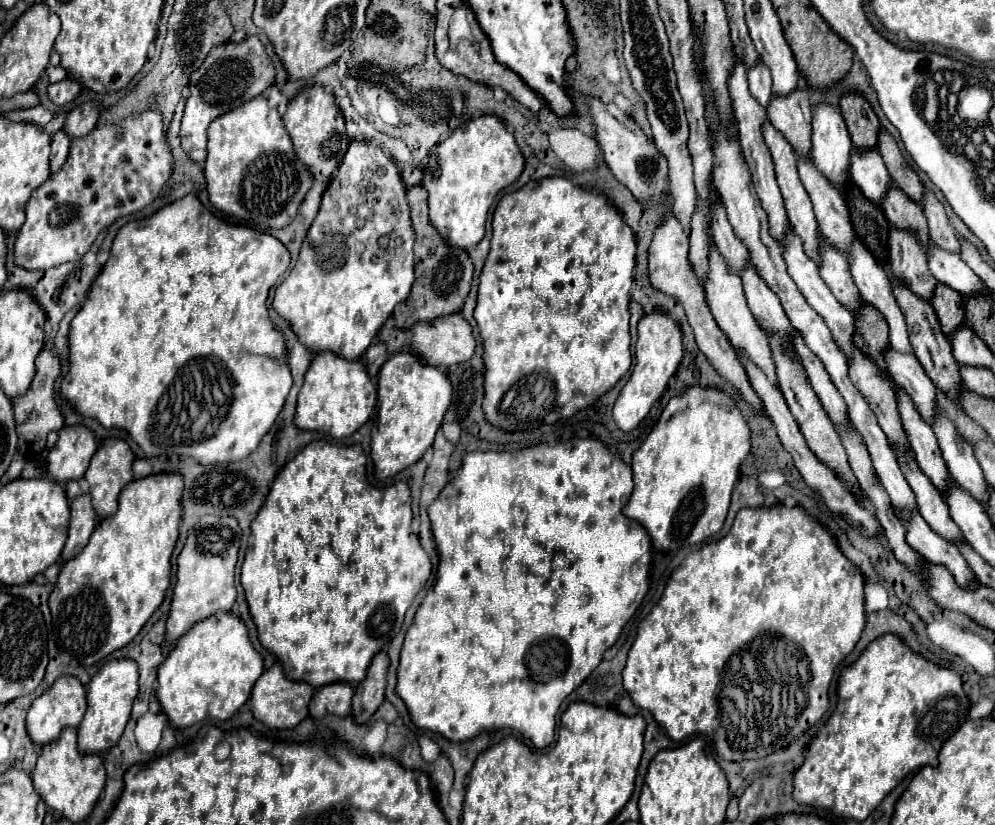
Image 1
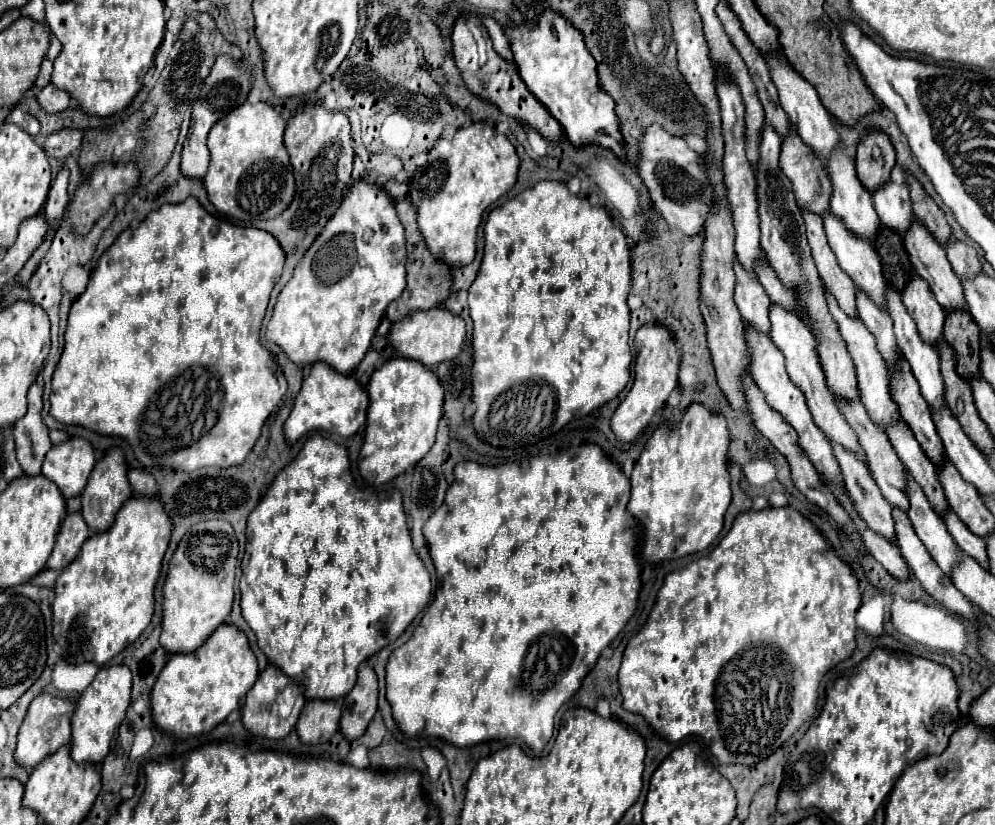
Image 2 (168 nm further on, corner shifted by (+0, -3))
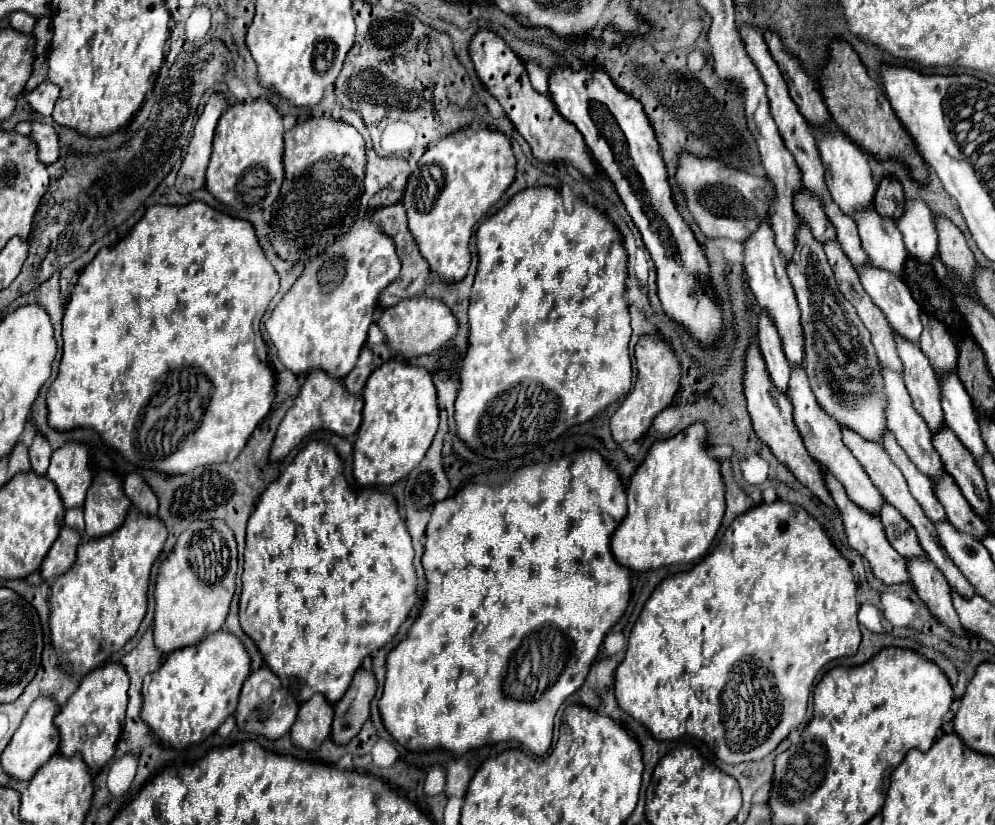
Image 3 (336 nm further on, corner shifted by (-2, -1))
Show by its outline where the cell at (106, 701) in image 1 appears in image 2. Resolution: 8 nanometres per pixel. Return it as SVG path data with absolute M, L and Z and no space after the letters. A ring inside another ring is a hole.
M105 665L81 693L71 717L71 757L77 763L101 763L113 749L115 737L131 703L131 671L125 665Z

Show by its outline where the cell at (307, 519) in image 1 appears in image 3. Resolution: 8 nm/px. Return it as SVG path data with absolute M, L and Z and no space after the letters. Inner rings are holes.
M311 441L297 453L293 463L281 473L281 477L265 489L263 497L257 503L255 513L251 515L251 521L247 523L247 547L245 547L245 565L243 565L243 577L241 577L243 591L239 597L239 621L241 621L243 631L259 647L265 663L273 669L273 673L277 673L281 679L297 677L297 685L301 693L295 693L295 697L299 703L307 701L315 693L325 695L329 703L339 701L339 697L343 697L343 693L347 691L347 685L351 685L351 677L361 667L363 659L369 657L373 651L381 649L385 643L393 641L399 627L409 617L411 609L415 607L419 599L417 573L413 567L413 545L411 545L411 537L407 533L405 521L399 515L397 501L387 493L361 493L355 497L355 507L351 507L351 503L347 503L349 493L351 489L343 475L343 461L337 455L337 451L325 441Z

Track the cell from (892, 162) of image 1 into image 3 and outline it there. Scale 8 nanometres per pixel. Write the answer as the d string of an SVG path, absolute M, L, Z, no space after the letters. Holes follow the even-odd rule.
M937 215L933 221L935 221L935 229L937 229L941 261L949 267L951 273L955 273L969 287L971 273L975 269L975 259L965 243L963 233L943 215Z

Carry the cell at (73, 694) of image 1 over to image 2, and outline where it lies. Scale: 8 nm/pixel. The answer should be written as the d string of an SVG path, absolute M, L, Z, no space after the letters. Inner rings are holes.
M39 695L37 699L33 699L33 703L29 705L27 717L19 729L17 735L17 747L15 747L15 761L21 767L35 767L37 763L41 763L45 757L53 755L59 747L67 745L71 739L71 717L73 717L73 701L63 699L63 697L55 697L55 695Z

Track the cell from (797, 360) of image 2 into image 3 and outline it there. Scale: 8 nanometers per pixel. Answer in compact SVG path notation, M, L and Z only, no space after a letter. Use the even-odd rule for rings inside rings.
M841 427L841 433L843 433L843 443L847 443L847 449L849 449L849 451L853 453L853 457L863 465L863 471L867 471L867 475L871 477L871 481L875 481L875 485L877 485L877 489L881 489L883 497L885 497L895 509L899 509L899 513L913 525L913 529L917 531L917 537L919 537L919 545L921 545L923 551L925 551L925 557L935 563L935 567L947 577L949 585L951 585L959 595L963 595L963 597L973 597L973 595L975 595L975 587L973 587L973 585L959 573L959 569L949 561L949 557L947 557L947 553L941 549L941 545L937 545L939 541L937 541L937 537L935 537L933 523L923 515L923 509L921 509L919 503L911 497L911 493L909 493L909 489L907 489L907 483L905 483L901 471L891 463L889 455L881 449L881 445L875 443L875 441L863 439L859 433L855 433L853 429L847 429L847 427Z

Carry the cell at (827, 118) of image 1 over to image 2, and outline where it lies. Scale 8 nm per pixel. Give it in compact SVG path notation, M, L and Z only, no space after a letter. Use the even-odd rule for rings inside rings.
M837 149L833 153L831 163L829 163L829 177L831 177L831 185L833 185L833 197L831 197L833 215L839 217L853 235L875 243L875 239L879 235L879 229L883 225L881 225L879 215L877 215L875 207L873 207L873 199L871 199L869 191L865 191L865 187L861 187L861 181L857 179L855 163L843 153L843 149Z

